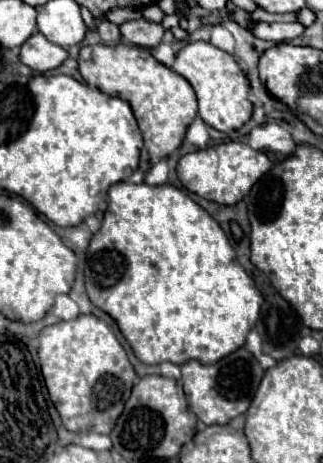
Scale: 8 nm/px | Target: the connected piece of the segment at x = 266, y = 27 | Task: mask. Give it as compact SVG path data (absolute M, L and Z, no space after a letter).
M258 23L252 33L260 39L268 39L268 41L292 41L296 37L300 37L304 33L304 25L302 23Z

